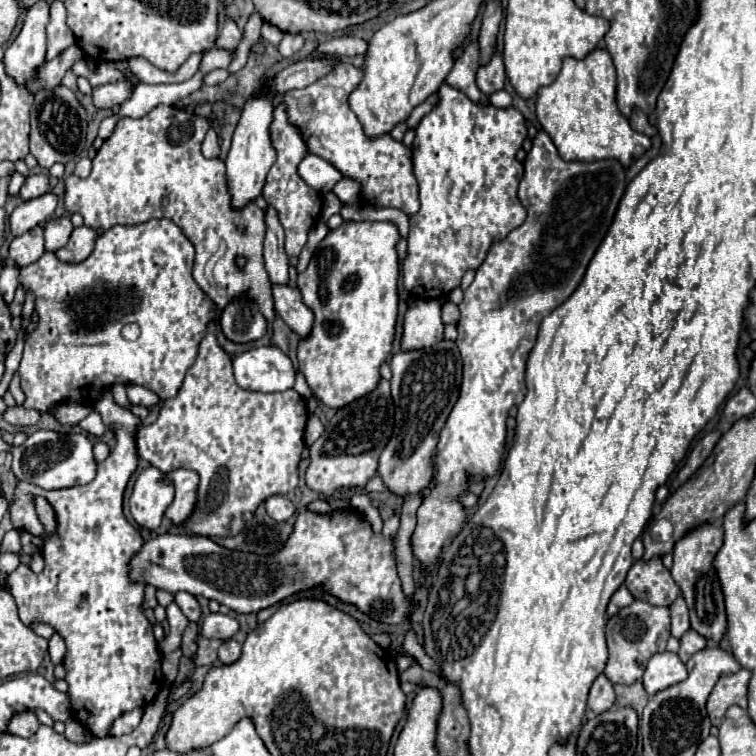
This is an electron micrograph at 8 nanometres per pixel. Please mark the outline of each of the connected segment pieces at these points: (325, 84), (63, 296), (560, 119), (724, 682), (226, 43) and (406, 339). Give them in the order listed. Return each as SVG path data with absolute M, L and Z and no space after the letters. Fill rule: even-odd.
M337 62L329 74L319 78L315 84L287 92L283 104L287 108L289 124L301 130L305 146L311 154L333 164L343 176L361 182L361 202L365 206L391 206L407 216L419 212L419 184L413 176L411 150L403 142L393 140L389 134L379 138L367 138L361 122L347 104L349 92L361 82L361 68L353 64Z
M149 220L145 224L139 224L139 226L113 226L109 228L107 232L103 232L97 242L95 242L95 250L91 252L91 256L83 262L77 262L77 264L69 264L69 262L63 262L59 260L53 252L45 252L37 262L21 268L21 276L19 276L19 284L23 286L25 292L33 292L35 296L35 312L39 316L37 320L37 328L33 332L29 332L27 340L25 340L25 350L23 350L23 358L21 358L21 364L19 364L19 374L21 374L21 390L25 394L25 402L23 402L23 408L33 408L41 414L49 412L55 404L63 404L63 402L77 402L77 404L83 404L83 406L95 406L95 402L103 396L105 388L107 386L113 386L113 384L137 384L137 386L145 386L147 390L155 392L161 400L167 400L167 398L175 398L181 384L183 384L183 378L185 378L185 372L193 366L195 358L197 358L197 350L199 350L199 342L203 340L203 336L207 334L207 326L209 322L215 322L219 318L219 308L217 304L205 294L201 292L201 288L197 288L197 282L193 280L191 276L191 268L193 268L193 244L189 244L189 240L185 240L183 232L171 222L171 220ZM125 324L137 324L139 326L139 338L135 342L129 342L123 338L121 334L121 328Z
M597 48L583 60L565 58L555 82L539 90L537 120L563 160L595 162L613 158L629 168L635 158L651 148L651 140L645 134L635 132L627 118L617 110L615 88L617 80L611 56Z
M741 668L739 672L721 676L717 680L717 684L707 700L707 714L709 714L709 720L713 726L721 726L721 718L731 704L747 708L749 678L751 678L751 672Z
M225 16L221 20L221 30L219 30L219 38L217 38L217 46L219 48L237 48L241 40L241 30L237 28L235 20L231 16Z
M417 300L409 306L403 320L401 350L429 348L443 338L441 302L439 300Z

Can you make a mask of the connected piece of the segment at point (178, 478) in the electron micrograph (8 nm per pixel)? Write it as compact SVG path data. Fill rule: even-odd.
M173 470L167 474L171 482L175 482L175 500L167 508L165 516L171 518L173 524L185 524L189 516L193 514L195 502L197 502L197 486L199 486L199 474L195 470Z

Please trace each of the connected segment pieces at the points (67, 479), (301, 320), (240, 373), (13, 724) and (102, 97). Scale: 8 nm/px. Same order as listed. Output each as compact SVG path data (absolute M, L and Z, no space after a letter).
M37 430L31 434L23 446L13 446L13 474L17 480L31 482L43 490L59 490L89 484L95 476L93 444L85 434L57 434L49 430Z
M273 286L273 298L275 310L287 322L287 326L301 338L307 338L311 334L315 316L303 304L299 290L293 290L289 286Z
M261 346L233 358L235 380L245 390L285 392L295 384L295 368L277 346Z
M25 712L25 714L16 714L11 718L7 732L21 736L21 738L29 738L37 732L37 728L39 728L37 716L33 712Z
M119 80L119 82L101 84L101 86L93 88L91 96L93 96L95 108L107 110L107 108L113 108L115 104L123 104L131 96L131 88L129 88L127 82Z

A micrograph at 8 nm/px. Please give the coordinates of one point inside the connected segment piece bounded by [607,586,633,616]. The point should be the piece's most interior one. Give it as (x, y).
(621, 598)

